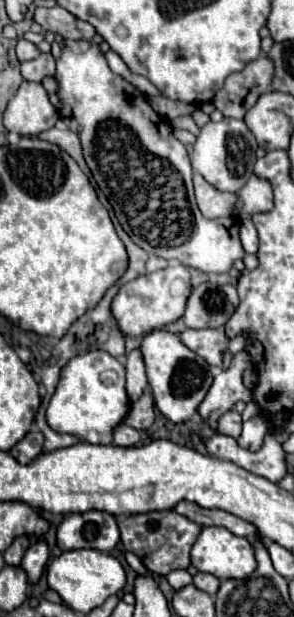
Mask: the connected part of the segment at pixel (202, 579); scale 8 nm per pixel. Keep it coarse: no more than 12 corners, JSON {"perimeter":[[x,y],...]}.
{"perimeter":[[197,573],[193,585],[213,597],[219,579],[209,573]]}

